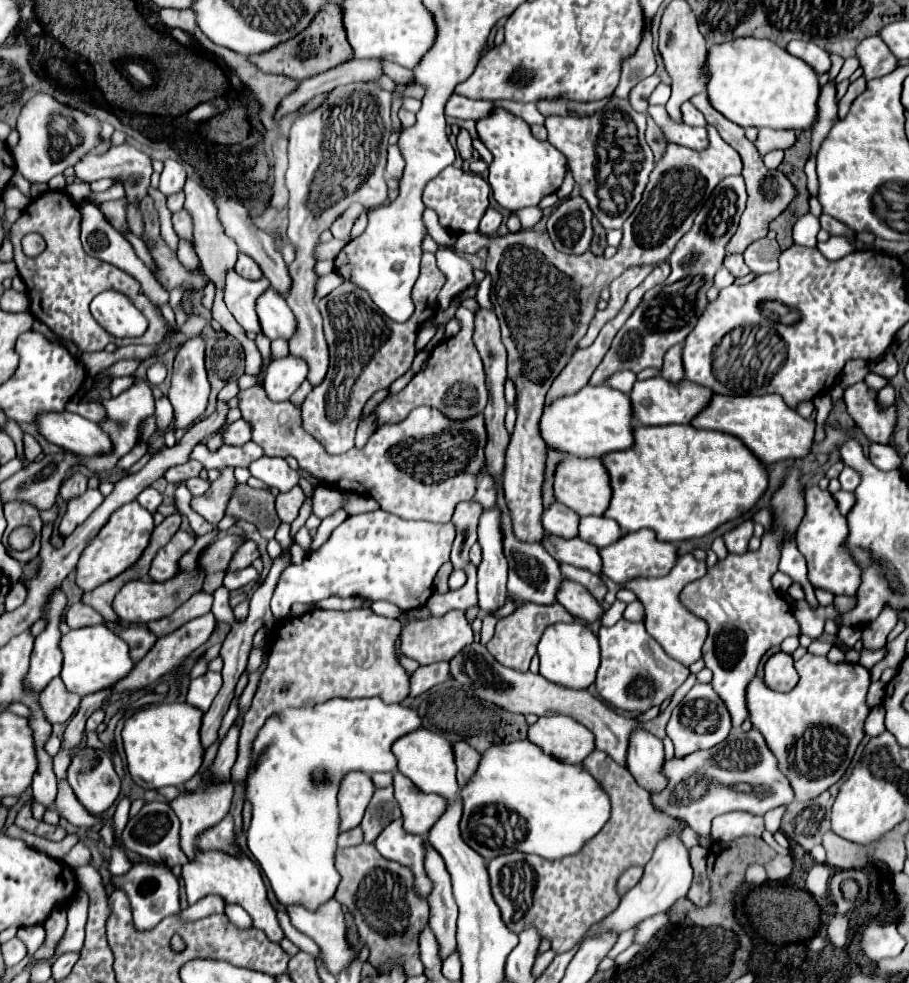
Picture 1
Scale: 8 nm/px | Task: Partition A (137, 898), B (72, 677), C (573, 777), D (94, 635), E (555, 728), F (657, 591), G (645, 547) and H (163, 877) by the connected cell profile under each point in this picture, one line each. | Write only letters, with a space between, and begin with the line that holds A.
A H
B D
C
E
F
G

